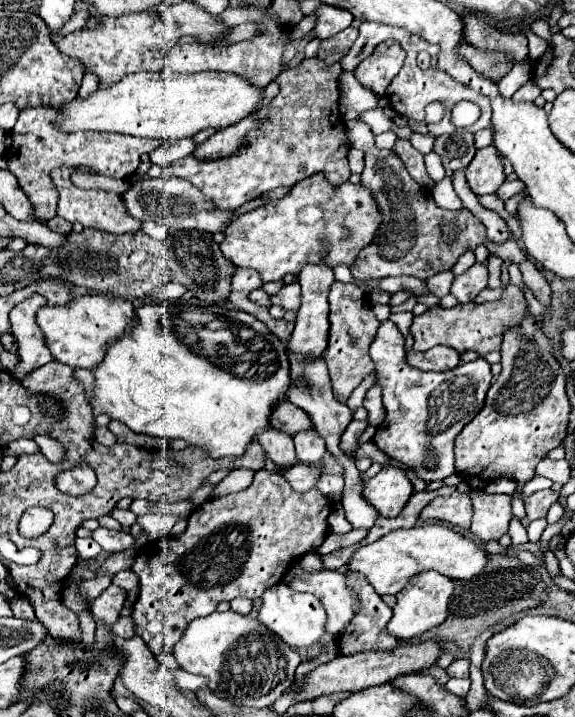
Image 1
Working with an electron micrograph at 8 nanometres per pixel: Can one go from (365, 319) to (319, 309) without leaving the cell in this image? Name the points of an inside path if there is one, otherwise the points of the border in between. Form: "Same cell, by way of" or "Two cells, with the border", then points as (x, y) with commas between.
Two cells, with the border (322, 359), (323, 352), (327, 349), (328, 335), (330, 330), (330, 304), (328, 301), (328, 295), (331, 291), (331, 286), (336, 281)

